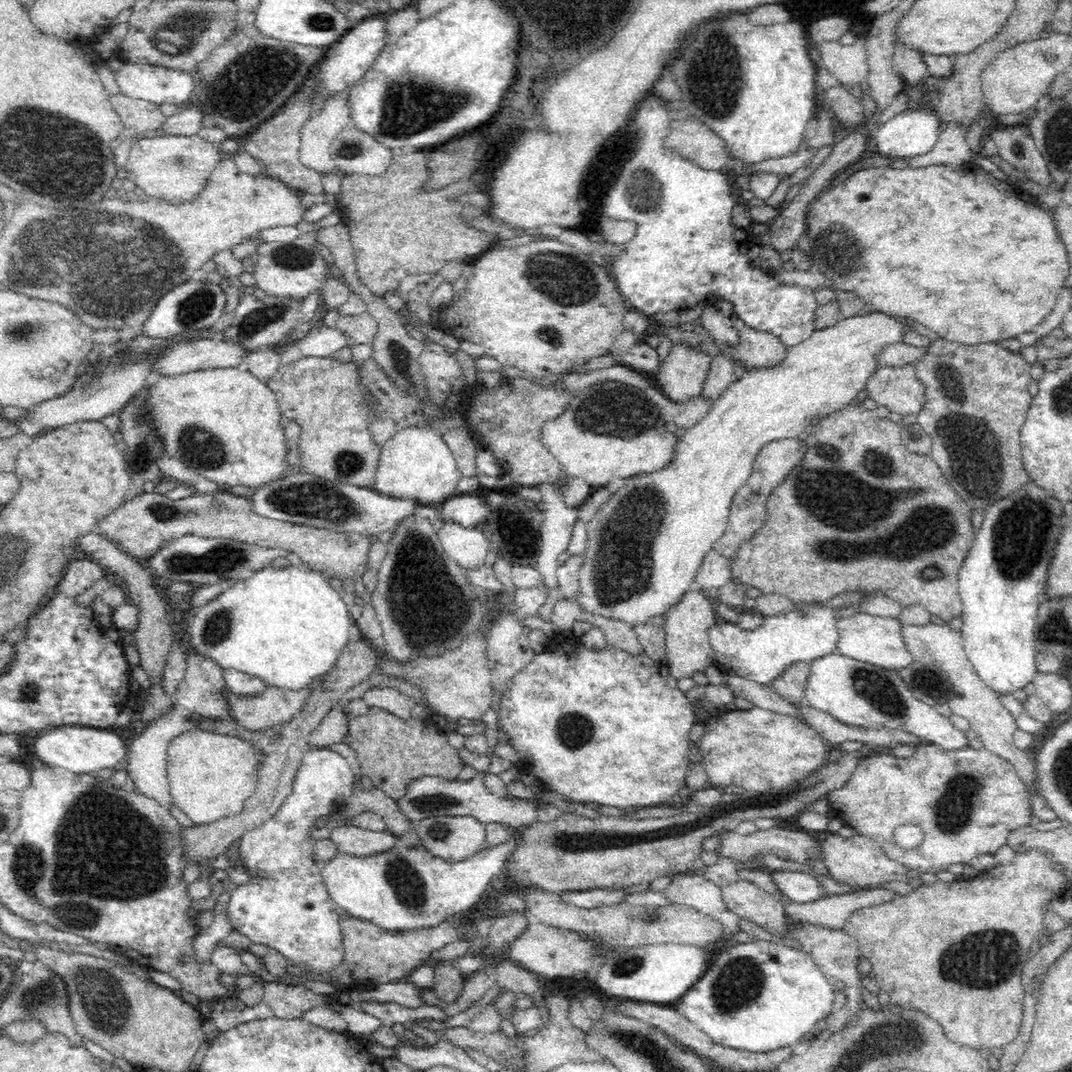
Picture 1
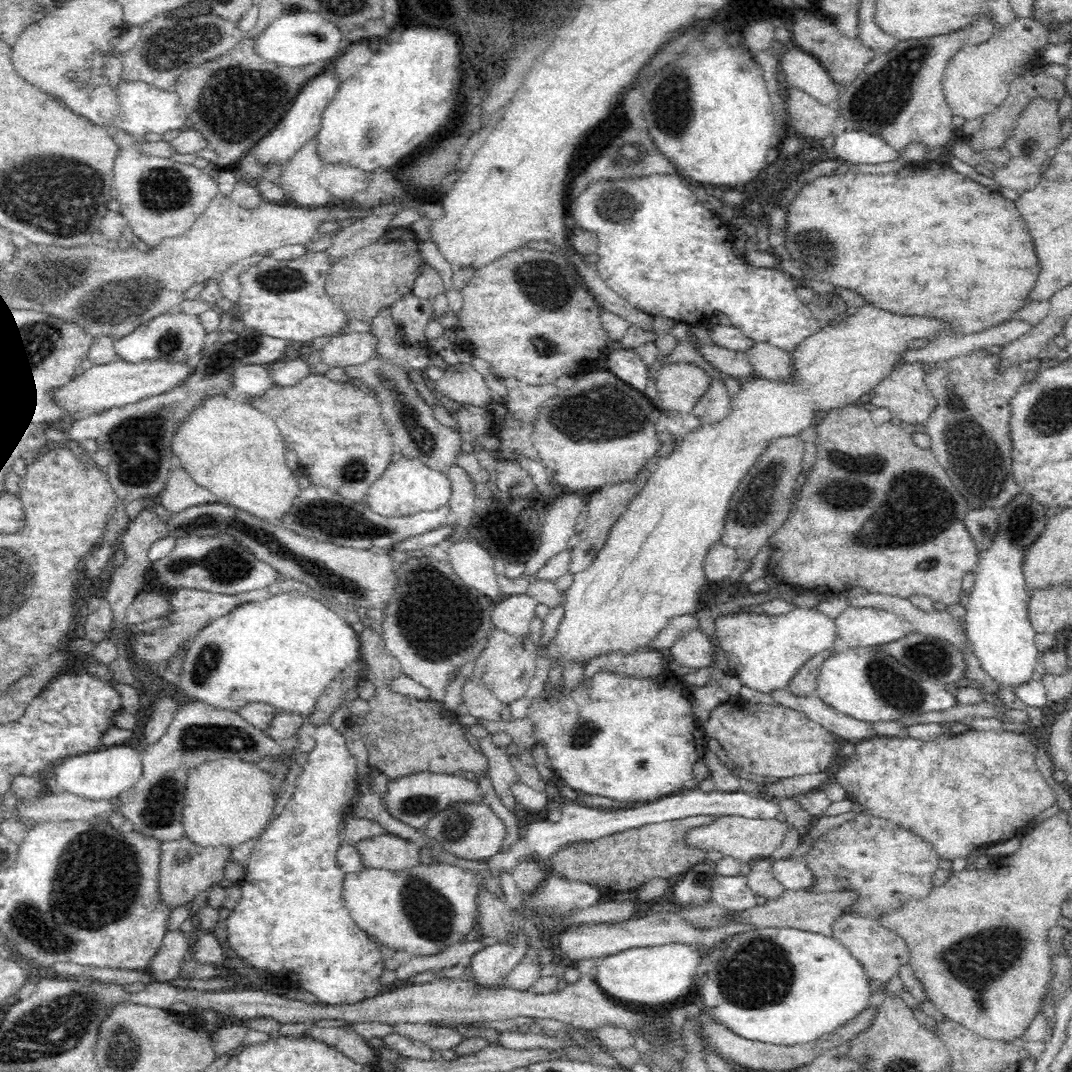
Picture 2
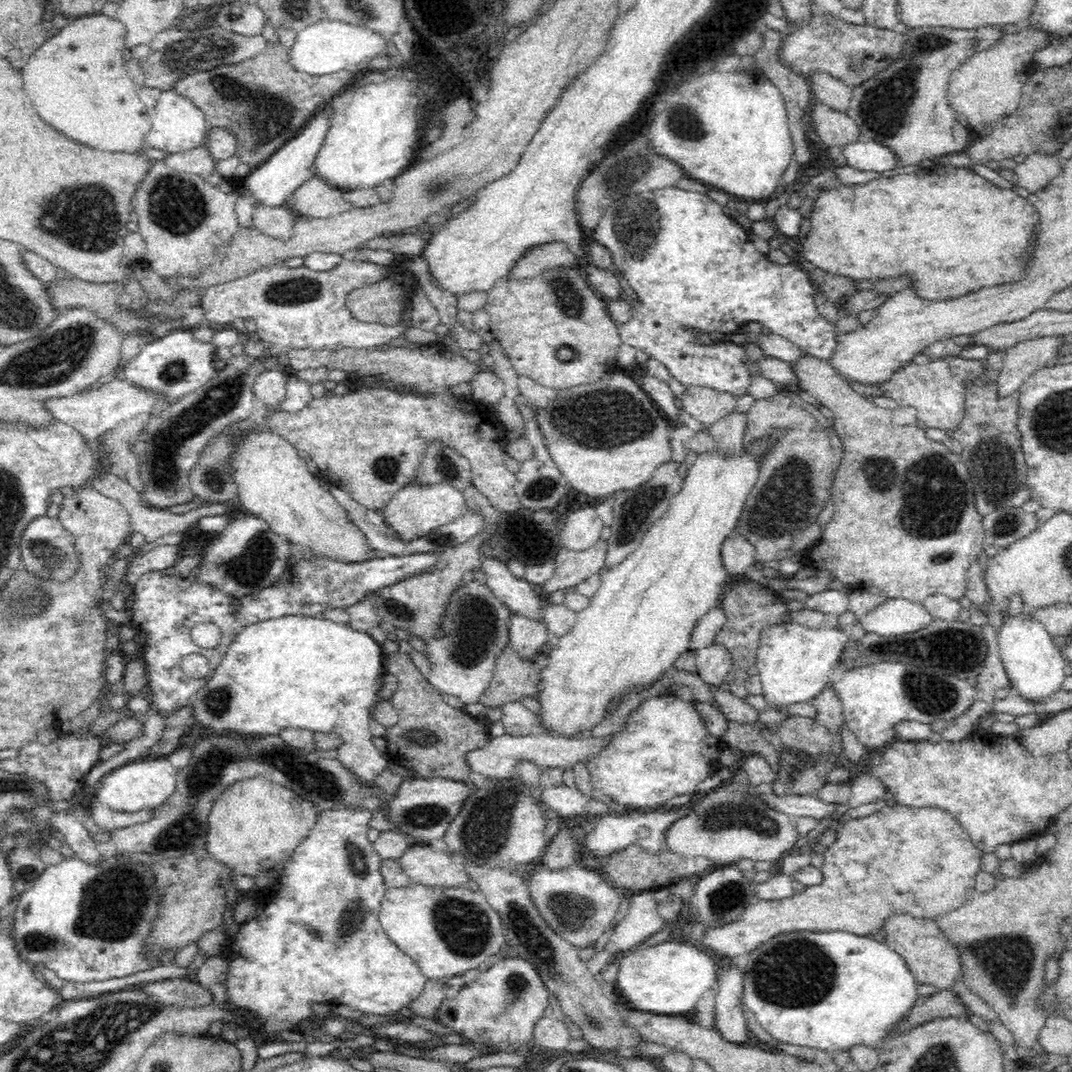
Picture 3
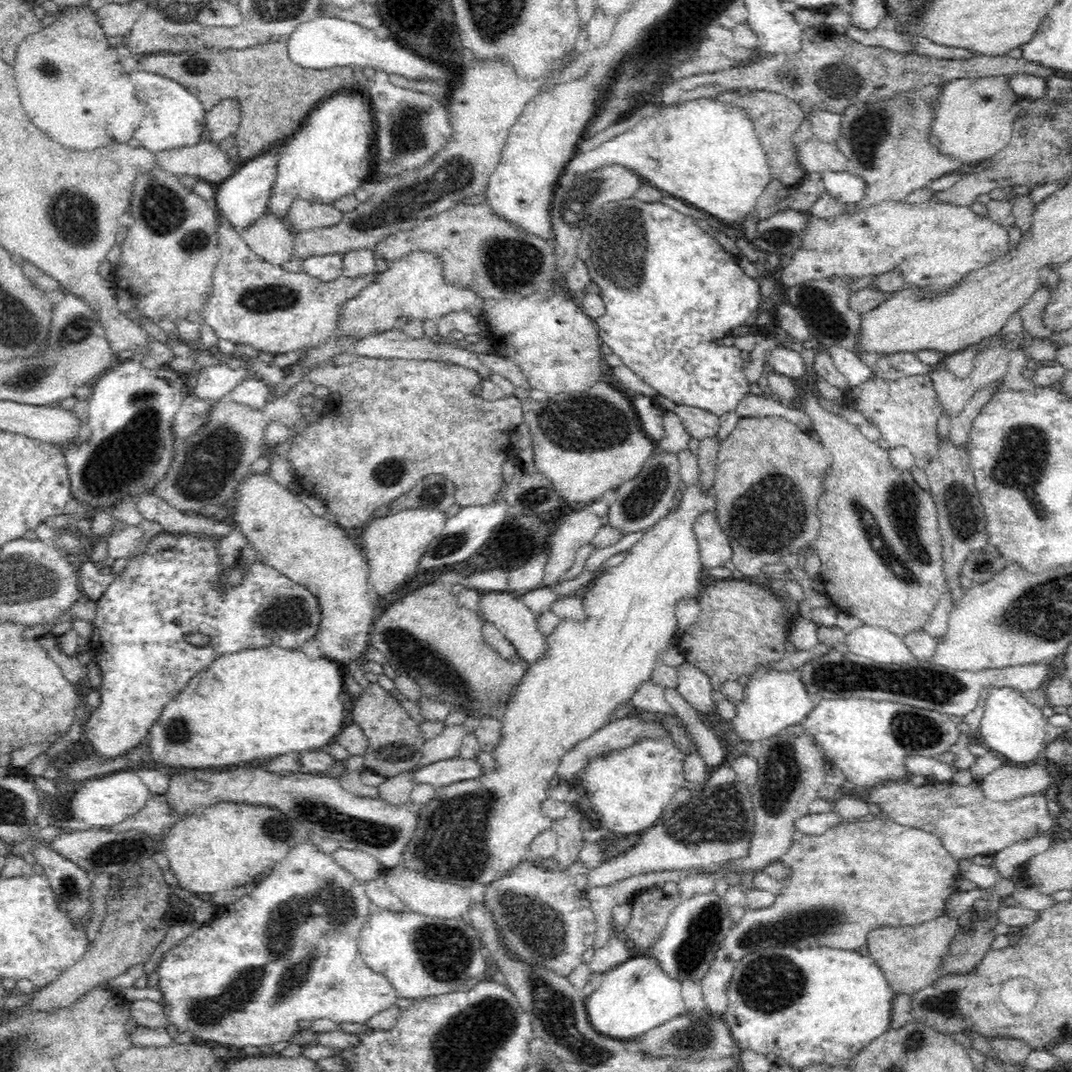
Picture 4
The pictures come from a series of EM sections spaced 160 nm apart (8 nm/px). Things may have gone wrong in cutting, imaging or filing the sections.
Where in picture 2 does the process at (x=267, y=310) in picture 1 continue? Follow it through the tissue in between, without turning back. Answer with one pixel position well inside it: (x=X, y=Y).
(x=138, y=436)

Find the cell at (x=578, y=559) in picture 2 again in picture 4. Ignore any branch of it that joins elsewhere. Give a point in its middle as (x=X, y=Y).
(x=642, y=501)

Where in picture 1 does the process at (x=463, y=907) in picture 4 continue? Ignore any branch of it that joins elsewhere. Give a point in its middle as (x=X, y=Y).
(x=347, y=839)

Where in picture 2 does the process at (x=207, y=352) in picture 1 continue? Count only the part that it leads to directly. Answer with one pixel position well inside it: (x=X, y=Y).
(x=118, y=383)

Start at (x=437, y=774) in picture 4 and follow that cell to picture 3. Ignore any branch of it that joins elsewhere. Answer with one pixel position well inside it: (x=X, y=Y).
(x=497, y=760)

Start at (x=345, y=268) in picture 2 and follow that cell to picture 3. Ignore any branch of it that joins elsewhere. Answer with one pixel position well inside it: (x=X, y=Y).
(x=384, y=302)

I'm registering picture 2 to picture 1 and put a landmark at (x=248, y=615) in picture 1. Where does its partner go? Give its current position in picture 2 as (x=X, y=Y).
(x=250, y=618)

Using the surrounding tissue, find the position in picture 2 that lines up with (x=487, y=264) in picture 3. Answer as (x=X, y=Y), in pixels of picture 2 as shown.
(x=469, y=267)

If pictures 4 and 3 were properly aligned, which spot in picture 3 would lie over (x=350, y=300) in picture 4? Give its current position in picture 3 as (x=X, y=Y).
(x=360, y=300)

